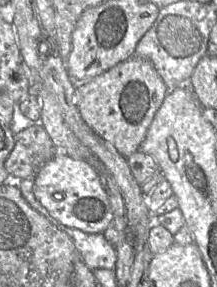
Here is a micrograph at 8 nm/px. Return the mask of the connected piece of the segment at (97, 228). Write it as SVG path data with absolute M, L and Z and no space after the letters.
M56 153L34 176L33 193L48 214L68 228L103 234L113 217L108 197L95 170L86 161L62 153Z

